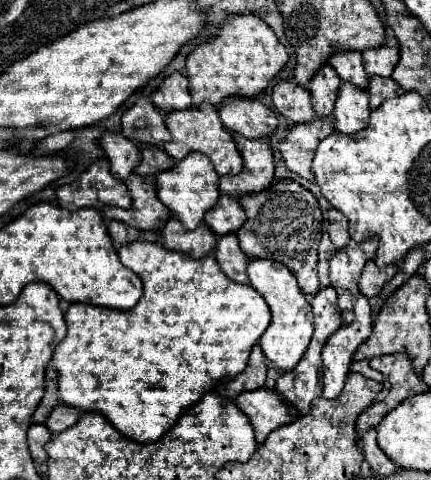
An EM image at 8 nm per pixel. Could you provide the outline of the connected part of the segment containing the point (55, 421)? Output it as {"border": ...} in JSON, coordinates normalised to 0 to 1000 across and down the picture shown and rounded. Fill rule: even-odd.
{"border":[[[132,844],[132,848],[118,856],[118,865],[114,865],[114,873],[104,877],[104,885],[114,890],[118,902],[137,902],[137,898],[151,898],[151,894],[160,894],[165,885],[174,885],[179,873],[183,873],[183,865],[188,865],[183,852],[169,852],[169,848],[160,848],[160,844]]]}

